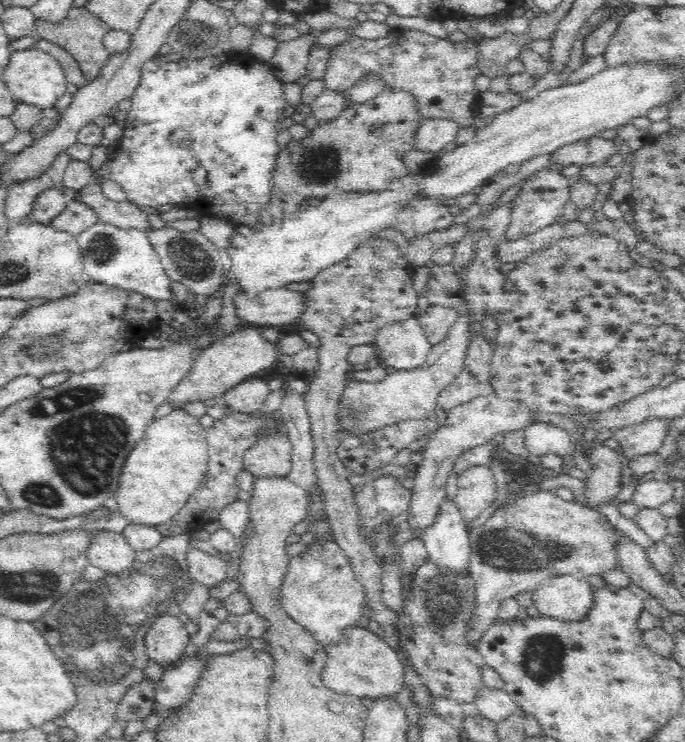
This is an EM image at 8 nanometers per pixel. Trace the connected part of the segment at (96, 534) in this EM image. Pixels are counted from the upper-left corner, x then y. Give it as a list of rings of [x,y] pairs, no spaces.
[[[93,530],[86,534],[87,548],[84,549],[84,556],[87,557],[89,565],[102,568],[106,573],[122,572],[128,568],[135,558],[135,551],[126,543],[122,533],[110,530]]]

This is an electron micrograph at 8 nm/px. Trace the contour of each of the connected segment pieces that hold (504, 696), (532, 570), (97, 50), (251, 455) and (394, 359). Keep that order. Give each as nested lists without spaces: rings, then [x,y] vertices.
[[[484,686],[475,697],[478,712],[492,720],[504,720],[519,710],[518,704],[505,692],[505,689]]]
[[[538,490],[522,494],[500,504],[493,514],[478,527],[468,530],[468,543],[471,549],[469,557],[470,572],[476,580],[477,595],[477,638],[481,637],[488,624],[497,618],[498,606],[506,598],[512,598],[520,592],[535,591],[537,582],[544,575],[567,574],[587,578],[590,574],[602,574],[604,570],[616,566],[613,552],[612,533],[609,520],[596,509],[590,509],[578,500],[564,500],[554,491]]]
[[[70,8],[67,16],[62,21],[46,21],[38,19],[33,30],[33,35],[42,37],[54,44],[59,44],[64,50],[68,51],[78,63],[79,70],[86,82],[95,80],[98,77],[102,64],[110,55],[108,49],[102,43],[102,36],[106,34],[109,26],[106,22],[99,20],[84,8]]]
[[[279,410],[266,415],[265,426],[245,451],[243,462],[252,475],[288,476],[291,469],[292,442],[282,424]]]
[[[414,316],[382,324],[374,334],[372,345],[376,348],[375,354],[380,364],[384,367],[392,366],[397,368],[398,371],[412,370],[422,366],[433,349],[433,344],[430,344]]]

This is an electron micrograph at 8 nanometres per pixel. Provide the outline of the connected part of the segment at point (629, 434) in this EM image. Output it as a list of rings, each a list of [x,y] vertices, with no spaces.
[[[650,420],[644,424],[636,424],[624,430],[614,431],[610,436],[620,443],[629,459],[637,458],[639,455],[656,454],[656,450],[667,436],[664,422],[668,420]]]

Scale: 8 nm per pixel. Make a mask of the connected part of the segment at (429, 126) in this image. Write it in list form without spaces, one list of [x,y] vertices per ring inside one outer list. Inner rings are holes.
[[[451,118],[424,119],[417,134],[417,148],[437,154],[446,144],[456,140],[460,128],[464,126]]]

